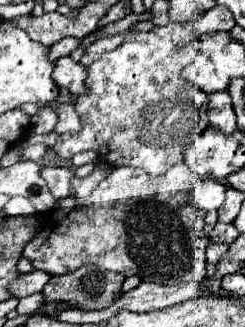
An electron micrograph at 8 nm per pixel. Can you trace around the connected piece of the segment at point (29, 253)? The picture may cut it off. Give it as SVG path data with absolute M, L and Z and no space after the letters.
M184 163L174 165L170 171L158 177L150 177L146 171L134 167L112 167L110 171L104 169L103 180L92 191L92 195L84 197L68 195L58 203L58 207L52 213L52 219L24 247L22 255L34 265L34 269L46 271L48 275L64 275L82 265L98 265L106 271L122 273L124 277L138 275L142 281L158 285L200 283L206 279L208 243L204 243L206 235L202 231L204 217L198 215L190 205L192 185L196 185L196 181L200 179Z

